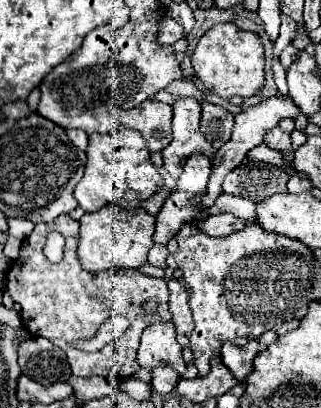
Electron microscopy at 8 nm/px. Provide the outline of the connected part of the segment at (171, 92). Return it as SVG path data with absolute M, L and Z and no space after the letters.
M186 78L170 84L168 88L164 88L162 92L158 92L158 94L154 96L154 100L166 102L166 104L174 104L174 102L180 100L180 98L194 98L194 100L198 100L198 102L204 102L204 100L206 100L204 92L202 92L192 80L186 80Z

